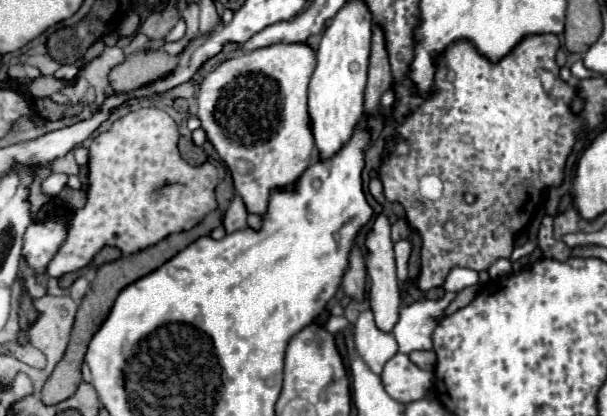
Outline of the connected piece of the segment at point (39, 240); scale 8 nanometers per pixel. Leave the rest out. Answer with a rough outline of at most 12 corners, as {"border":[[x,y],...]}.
{"border":[[66,218],[34,222],[24,234],[22,254],[34,272],[66,238]]}

